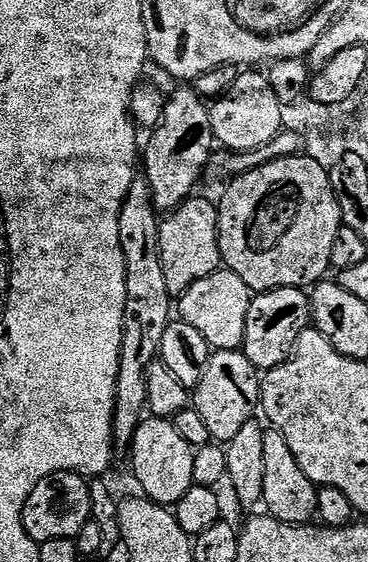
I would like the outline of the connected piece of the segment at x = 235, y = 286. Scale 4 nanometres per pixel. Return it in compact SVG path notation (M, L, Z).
M219 269L211 276L191 284L185 294L180 295L180 321L191 324L202 334L203 340L214 351L241 350L245 344L245 329L247 328L247 312L251 301L251 291L235 272Z

